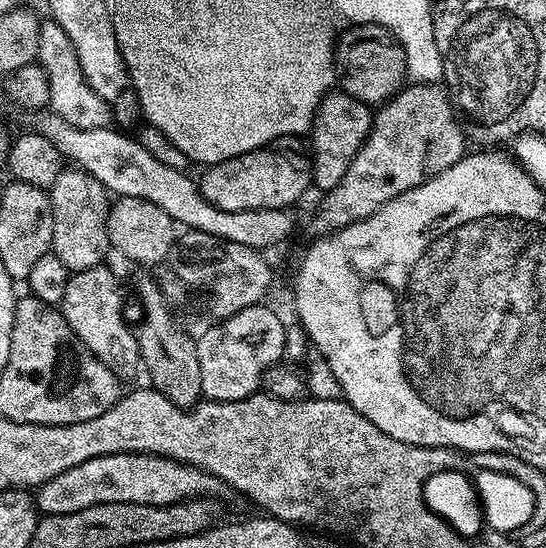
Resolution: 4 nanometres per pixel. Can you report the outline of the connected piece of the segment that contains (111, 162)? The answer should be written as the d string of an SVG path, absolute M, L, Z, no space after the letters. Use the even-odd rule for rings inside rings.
M40 112L33 118L36 119L31 129L46 136L46 140L50 140L50 144L54 144L54 148L58 148L58 152L69 163L94 176L94 180L102 183L109 195L146 200L162 208L162 212L166 212L166 216L170 216L177 227L206 232L210 236L222 236L222 240L234 240L234 244L246 244L246 248L261 252L267 251L267 246L286 241L292 234L291 209L262 208L226 212L222 208L214 208L214 204L202 196L195 177L187 178L189 175L185 171L162 164L162 160L142 148L139 137L132 135L131 138L128 135L131 133L116 128L74 128L74 124L66 124L62 116L51 112Z

